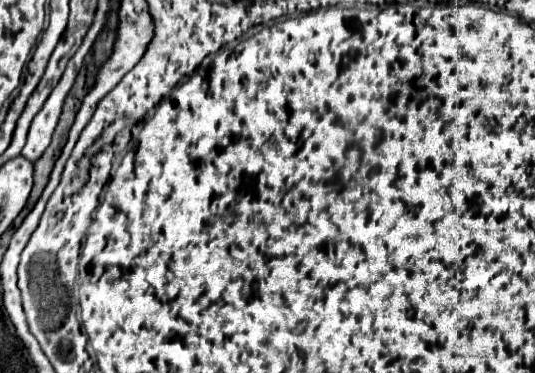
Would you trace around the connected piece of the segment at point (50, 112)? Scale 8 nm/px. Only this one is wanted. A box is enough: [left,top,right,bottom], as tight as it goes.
[21,86,63,162]

